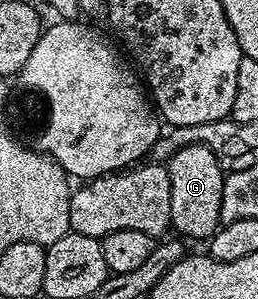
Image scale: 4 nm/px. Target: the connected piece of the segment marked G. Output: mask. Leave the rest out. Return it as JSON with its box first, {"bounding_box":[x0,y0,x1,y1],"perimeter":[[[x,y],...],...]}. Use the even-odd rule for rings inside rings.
{"bounding_box":[167,145,226,240],"perimeter":[[[187,145],[179,149],[179,153],[167,160],[167,166],[171,177],[172,230],[186,240],[209,240],[218,227],[222,226],[221,206],[226,171],[219,165],[215,153],[211,153],[211,149],[203,145]]]}

